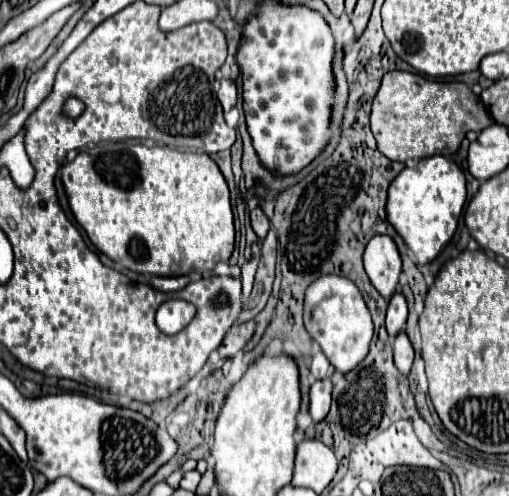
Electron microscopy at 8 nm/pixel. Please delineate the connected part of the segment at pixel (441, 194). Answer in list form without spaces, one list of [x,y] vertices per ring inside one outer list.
[[[442,155],[420,159],[416,167],[404,169],[388,187],[386,221],[404,239],[420,263],[430,263],[452,239],[466,203],[466,179],[458,165]]]

